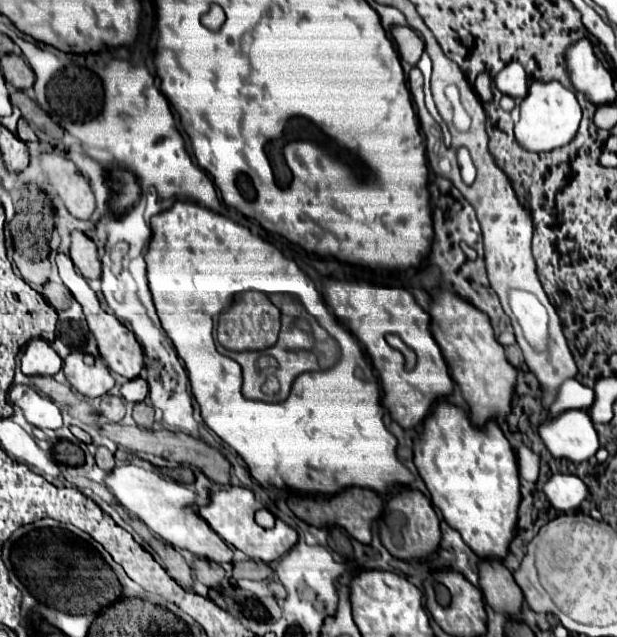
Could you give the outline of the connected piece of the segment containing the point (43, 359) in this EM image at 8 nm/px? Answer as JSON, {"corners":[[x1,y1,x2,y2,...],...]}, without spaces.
{"corners":[[32,340,32,358,28,360,28,348,24,350,20,368,26,376,54,376,62,368,62,358,52,350,46,340]]}

